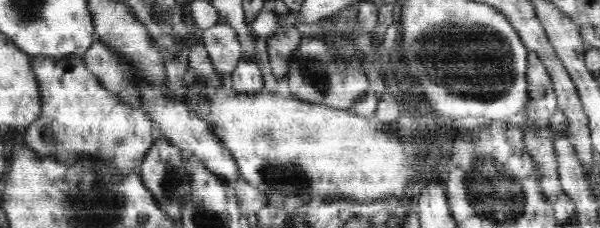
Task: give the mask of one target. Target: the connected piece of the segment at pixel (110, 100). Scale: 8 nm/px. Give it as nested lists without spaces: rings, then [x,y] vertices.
[[[83,55],[67,57],[31,56],[31,65],[41,87],[41,118],[27,126],[26,148],[63,163],[73,162],[77,154],[97,157],[127,174],[137,171],[157,138],[150,115],[123,104],[108,92],[87,68]]]

